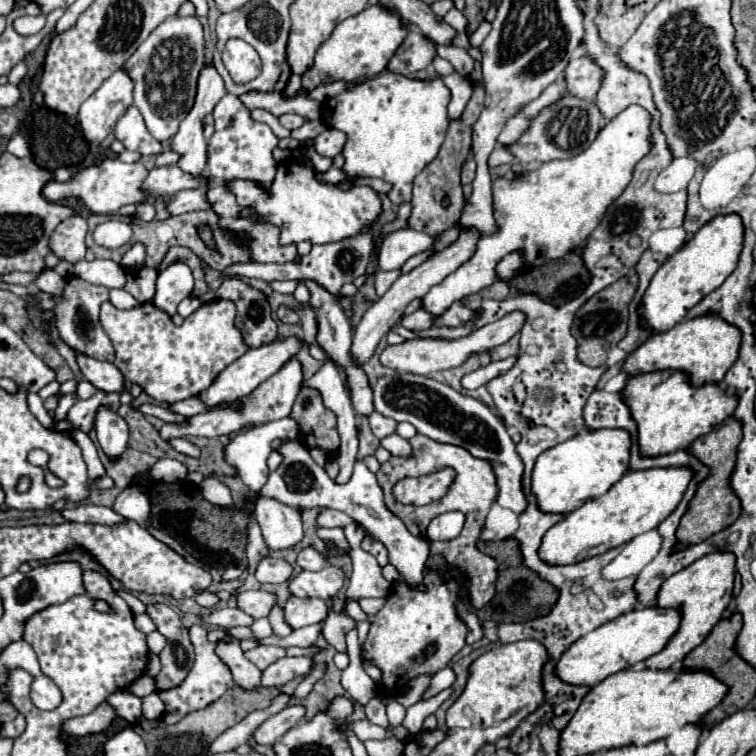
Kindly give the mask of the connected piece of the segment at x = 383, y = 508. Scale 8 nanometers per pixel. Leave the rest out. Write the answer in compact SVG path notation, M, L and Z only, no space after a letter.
M287 441L279 447L279 453L283 455L283 463L273 473L269 473L269 481L261 489L263 497L279 499L281 503L285 503L297 511L311 509L311 507L329 507L329 509L347 513L353 521L363 525L369 533L373 533L387 547L389 563L399 569L401 577L409 585L421 587L421 579L423 579L421 573L423 573L425 561L429 557L429 543L425 539L413 537L407 531L407 527L403 525L403 521L397 515L389 513L389 509L383 501L383 489L377 485L377 477L361 461L355 463L351 479L345 485L339 485L333 479L329 479L325 469L319 467L309 457L309 451L305 445L301 445L297 441Z

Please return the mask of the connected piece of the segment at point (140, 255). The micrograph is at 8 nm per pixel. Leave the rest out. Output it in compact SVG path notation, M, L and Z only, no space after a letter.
M135 243L121 259L121 267L125 271L133 271L133 269L141 269L143 263L145 263L145 257L147 257L147 251L145 251L145 245L143 243Z

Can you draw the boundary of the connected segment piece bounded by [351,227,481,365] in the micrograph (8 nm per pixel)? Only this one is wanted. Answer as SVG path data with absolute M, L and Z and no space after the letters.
M461 227L461 233L459 233L459 237L457 237L455 243L451 243L449 247L437 251L431 259L427 259L427 261L421 263L419 267L411 269L409 273L403 273L403 275L391 285L391 289L389 289L383 297L379 297L379 299L367 309L367 313L361 317L359 325L355 327L353 345L351 345L351 355L353 355L353 359L355 359L359 365L365 365L365 363L371 359L371 355L375 353L375 347L377 347L379 339L385 337L385 335L393 329L395 323L399 323L399 319L401 319L405 307L407 307L413 299L423 299L425 293L427 293L431 287L439 285L449 273L453 273L453 271L459 269L465 261L469 261L469 257L473 257L473 253L475 253L475 249L477 249L477 237L481 237L481 231L479 231L479 229Z

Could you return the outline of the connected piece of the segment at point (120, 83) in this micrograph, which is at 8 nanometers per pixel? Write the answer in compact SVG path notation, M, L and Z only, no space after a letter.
M121 67L79 109L79 123L89 141L101 143L133 105L133 79Z

